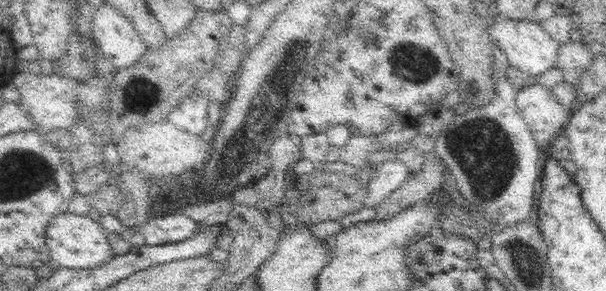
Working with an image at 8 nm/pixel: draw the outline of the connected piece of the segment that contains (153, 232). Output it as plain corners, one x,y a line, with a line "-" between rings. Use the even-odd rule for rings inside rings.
100,214
98,223
108,233
115,233
131,247
155,246
181,242
194,237
196,221
184,215
154,216
140,227
122,225
115,215

